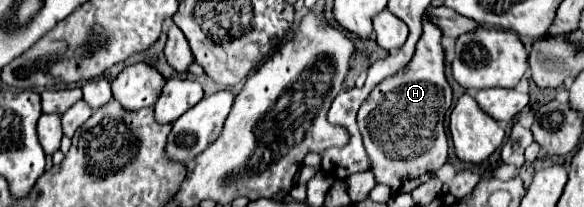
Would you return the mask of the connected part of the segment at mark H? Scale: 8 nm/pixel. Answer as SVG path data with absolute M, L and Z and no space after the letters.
M424 17L424 33L416 43L416 53L412 63L404 73L396 73L396 77L388 77L372 89L368 99L362 103L358 111L358 127L364 137L364 149L370 159L370 171L378 183L386 183L388 187L396 185L398 181L424 181L436 177L436 171L448 159L448 141L444 133L444 115L452 105L452 89L444 75L444 49L440 45L442 31Z

